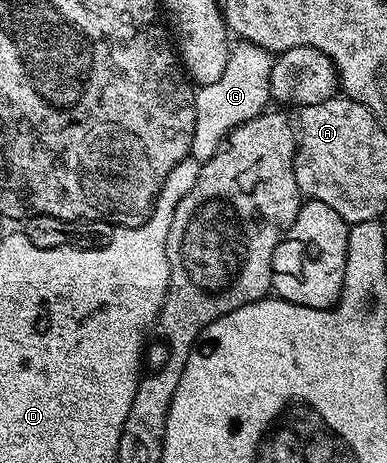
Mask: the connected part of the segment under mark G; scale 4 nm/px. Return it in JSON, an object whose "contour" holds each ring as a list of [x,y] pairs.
{"contour":[[[250,41],[234,44],[229,51],[227,67],[215,83],[200,86],[195,93],[195,135],[191,139],[189,156],[202,163],[217,154],[226,137],[243,123],[266,112],[270,104],[269,76],[275,60],[274,54]]]}

